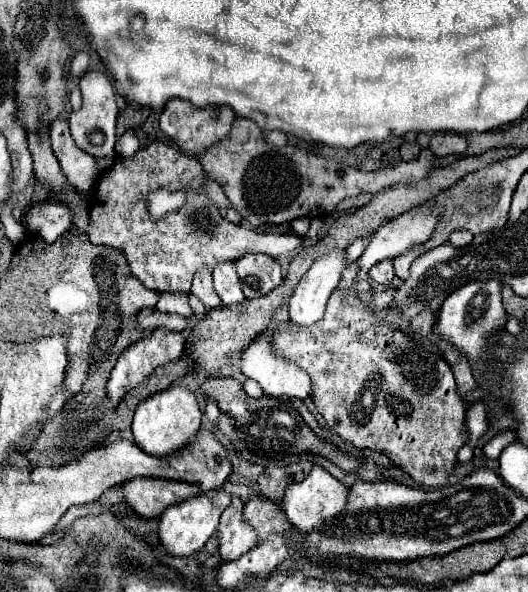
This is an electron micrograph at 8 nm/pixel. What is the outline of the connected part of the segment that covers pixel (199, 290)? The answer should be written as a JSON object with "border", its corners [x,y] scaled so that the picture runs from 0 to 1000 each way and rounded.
{"border":[[[381,456],[369,463],[366,470],[366,483],[362,483],[362,497],[369,497],[392,524],[403,520],[419,520],[419,507],[403,486],[403,470],[400,470],[400,456]]]}

